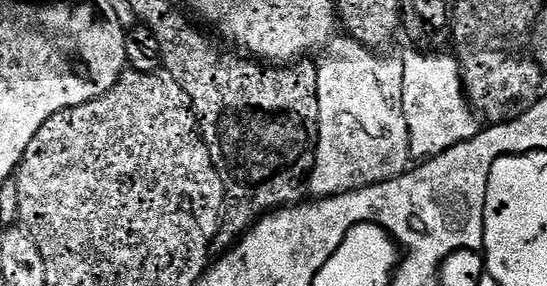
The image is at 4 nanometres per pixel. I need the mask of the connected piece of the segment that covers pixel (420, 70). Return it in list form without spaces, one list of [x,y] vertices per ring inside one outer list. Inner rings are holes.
[[[436,51],[411,52],[403,54],[402,107],[406,111],[412,157],[427,159],[445,153],[458,143],[469,141],[480,132],[482,121],[464,96],[460,66],[451,56],[440,57],[444,55]]]

